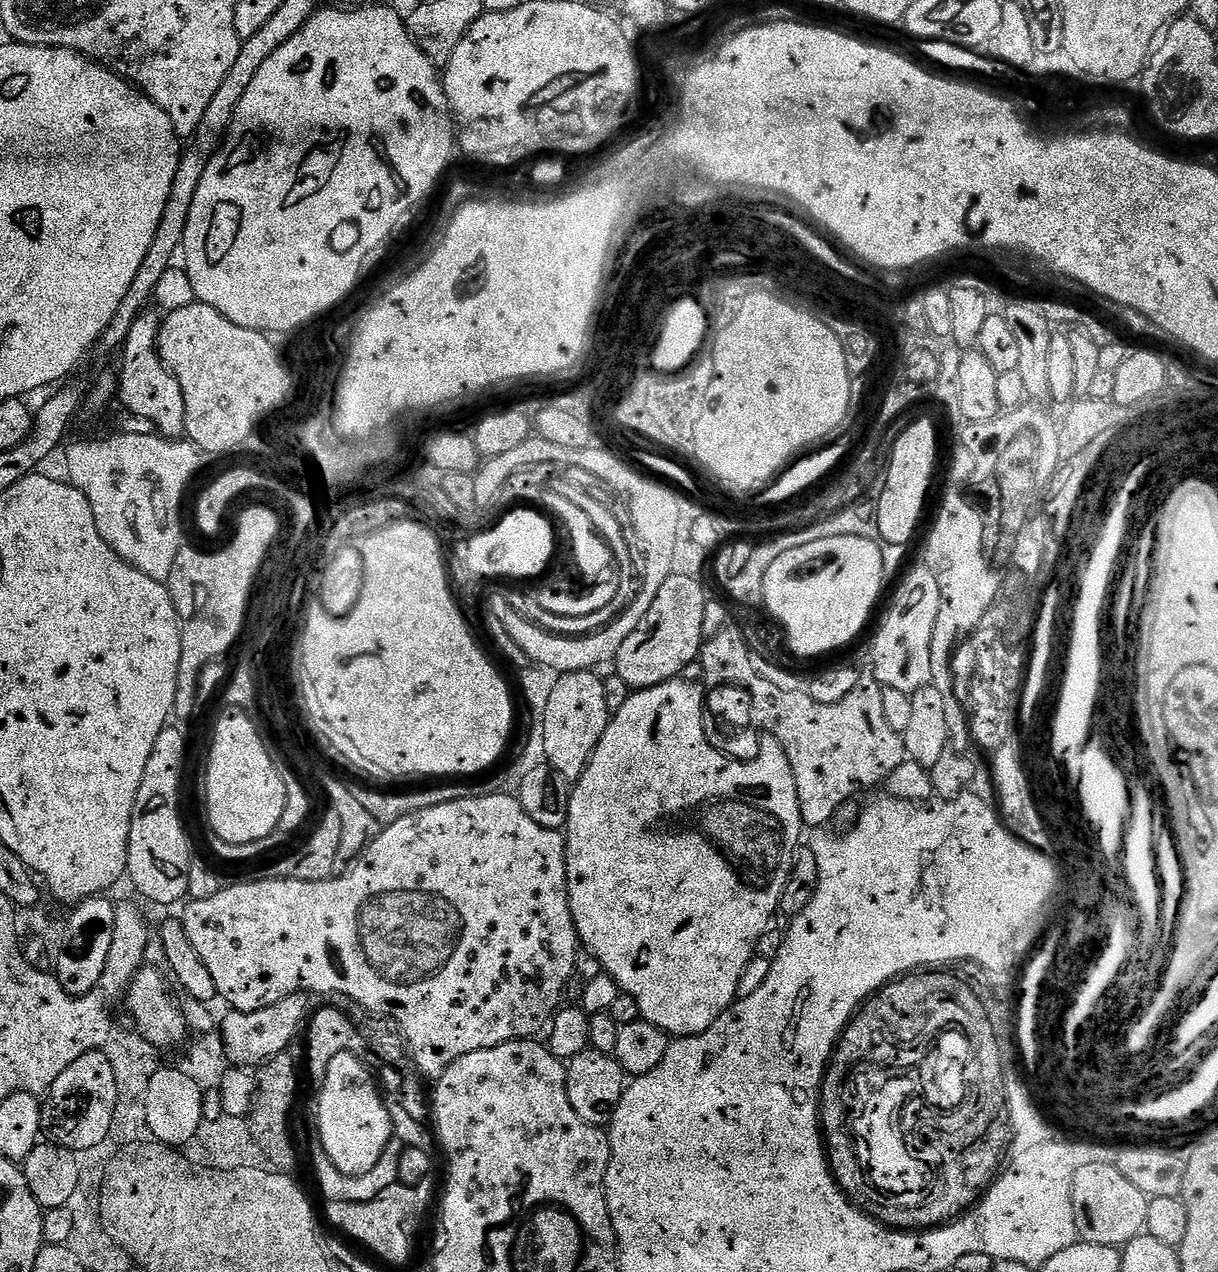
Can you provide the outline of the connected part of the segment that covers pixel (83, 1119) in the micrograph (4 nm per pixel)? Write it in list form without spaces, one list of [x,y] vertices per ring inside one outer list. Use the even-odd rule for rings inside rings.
[[[82,1054],[78,1062],[70,1062],[70,1066],[66,1066],[62,1074],[58,1074],[54,1086],[48,1089],[46,1099],[42,1104],[40,1126],[43,1135],[51,1143],[70,1150],[90,1151],[100,1148],[97,1141],[108,1131],[116,1100],[112,1069],[102,1056]]]

